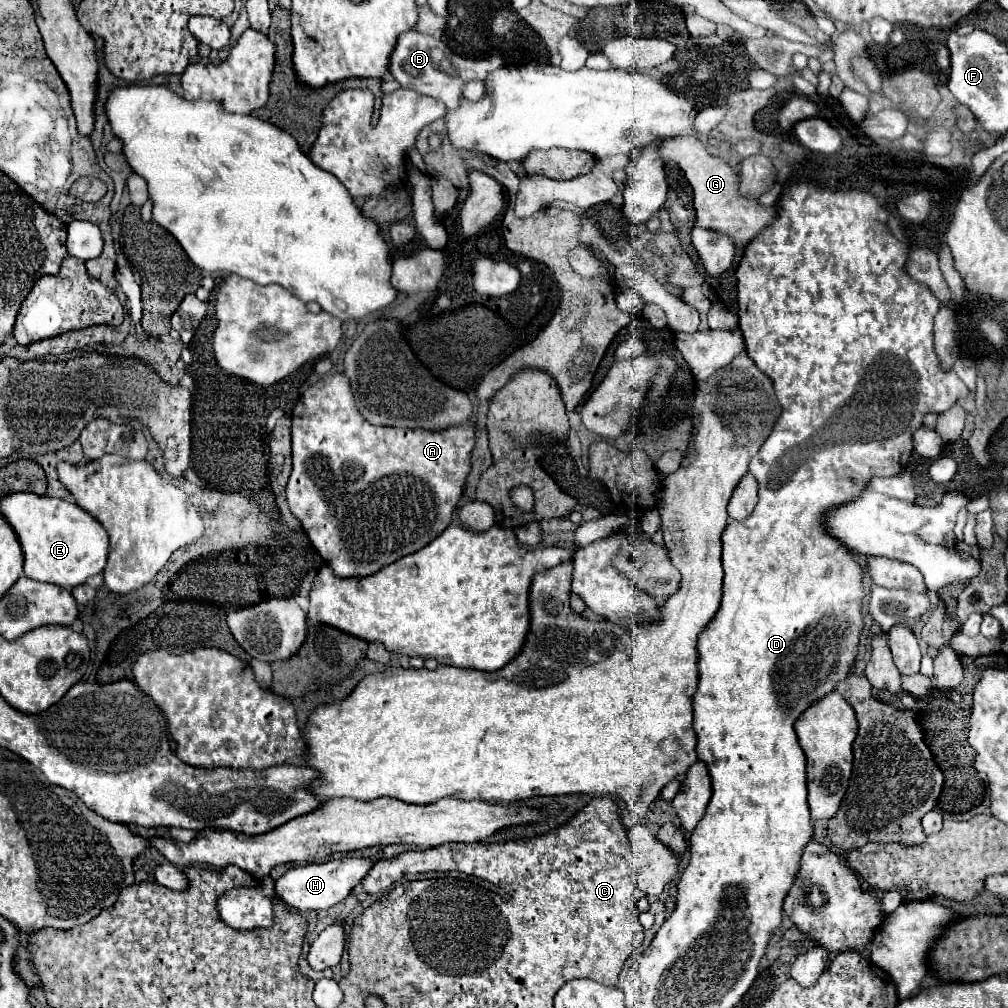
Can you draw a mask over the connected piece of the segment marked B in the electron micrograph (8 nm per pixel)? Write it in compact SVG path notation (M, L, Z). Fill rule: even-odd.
M406 31L400 35L398 45L390 59L390 73L392 77L408 89L416 89L422 95L434 97L442 101L448 109L456 109L462 101L462 87L468 81L474 79L486 79L492 71L502 67L500 57L488 57L488 59L464 59L456 55L448 45L436 37L418 33L418 31Z

